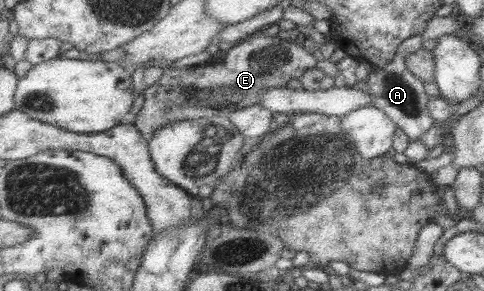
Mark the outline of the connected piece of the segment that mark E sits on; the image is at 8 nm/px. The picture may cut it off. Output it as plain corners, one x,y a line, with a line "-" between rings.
255,34
253,37
231,47
223,59
210,59
198,66
189,66
181,69
166,69
162,77
150,87
146,87
145,101
142,108
132,120
144,137
149,141
159,129
165,125
181,120
214,117
217,115
230,116
235,110
259,104
261,95
269,87
287,86
290,78
298,79
305,69
315,67
316,59
312,51
297,45
292,40
285,40
275,36

